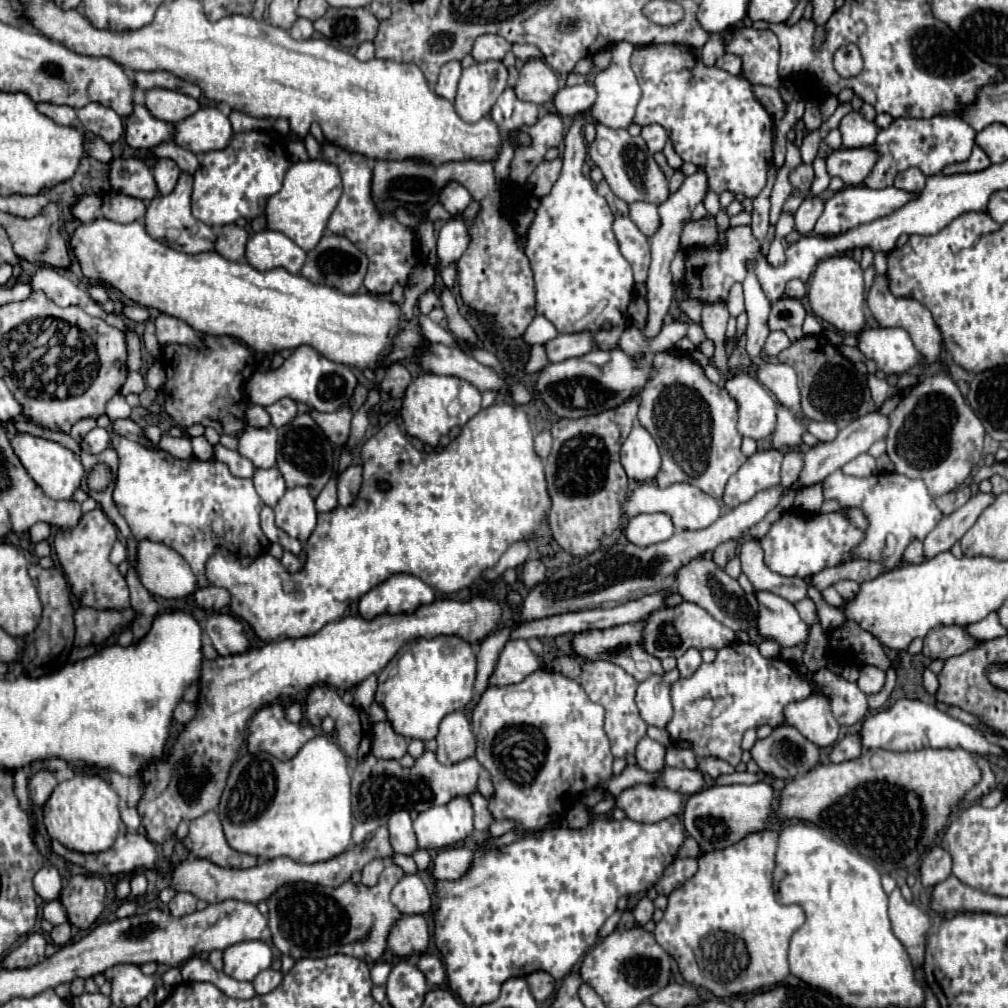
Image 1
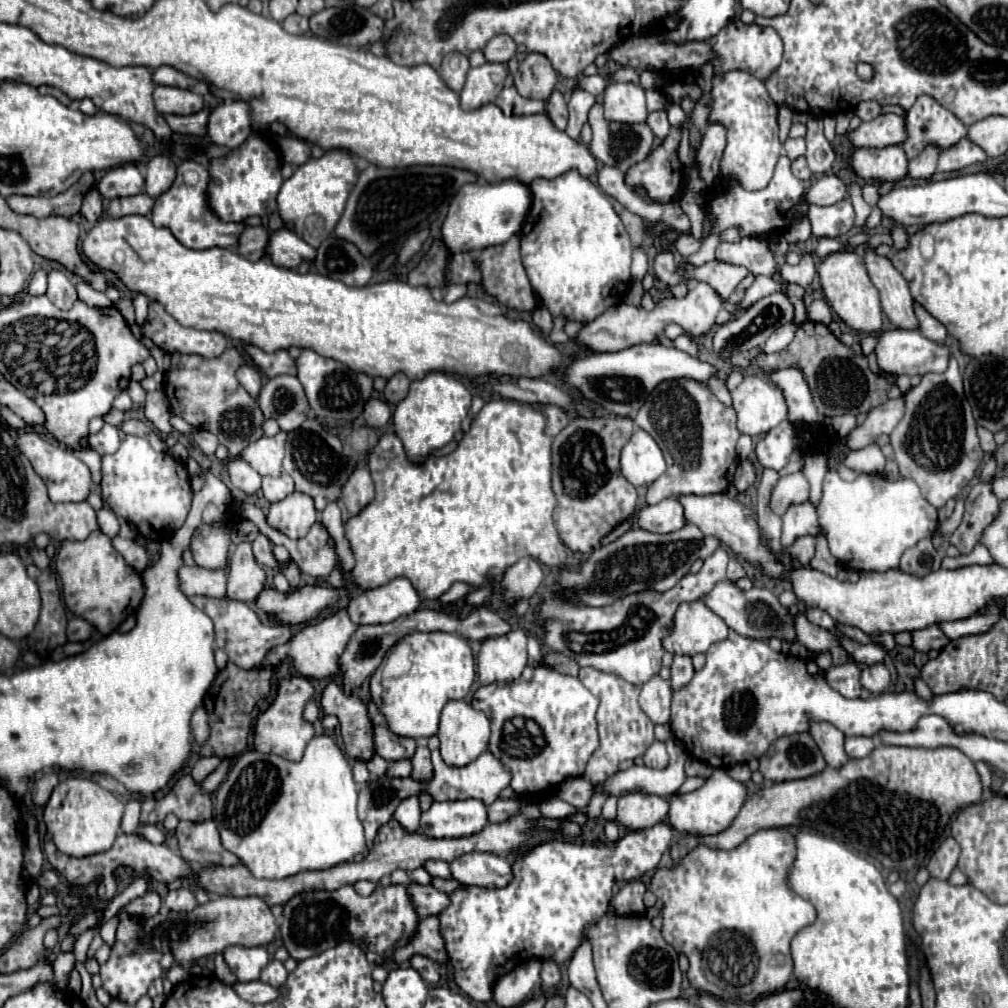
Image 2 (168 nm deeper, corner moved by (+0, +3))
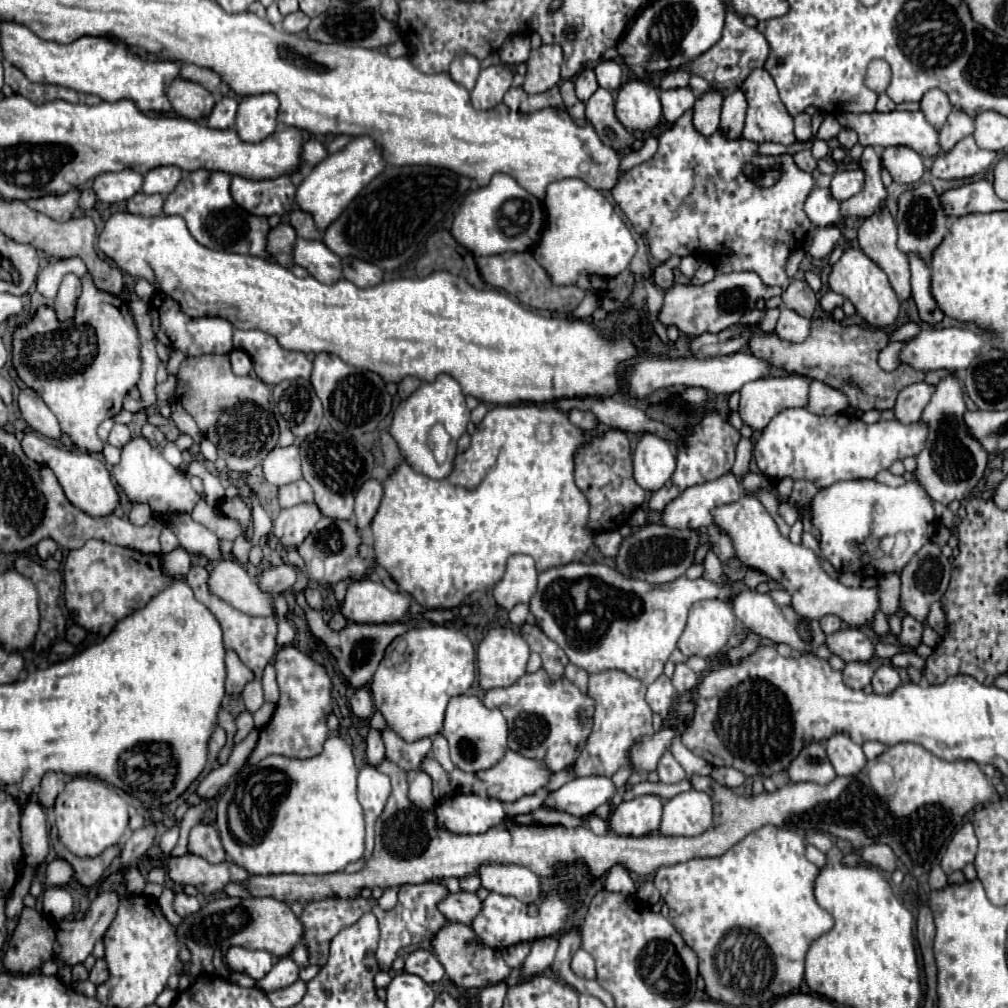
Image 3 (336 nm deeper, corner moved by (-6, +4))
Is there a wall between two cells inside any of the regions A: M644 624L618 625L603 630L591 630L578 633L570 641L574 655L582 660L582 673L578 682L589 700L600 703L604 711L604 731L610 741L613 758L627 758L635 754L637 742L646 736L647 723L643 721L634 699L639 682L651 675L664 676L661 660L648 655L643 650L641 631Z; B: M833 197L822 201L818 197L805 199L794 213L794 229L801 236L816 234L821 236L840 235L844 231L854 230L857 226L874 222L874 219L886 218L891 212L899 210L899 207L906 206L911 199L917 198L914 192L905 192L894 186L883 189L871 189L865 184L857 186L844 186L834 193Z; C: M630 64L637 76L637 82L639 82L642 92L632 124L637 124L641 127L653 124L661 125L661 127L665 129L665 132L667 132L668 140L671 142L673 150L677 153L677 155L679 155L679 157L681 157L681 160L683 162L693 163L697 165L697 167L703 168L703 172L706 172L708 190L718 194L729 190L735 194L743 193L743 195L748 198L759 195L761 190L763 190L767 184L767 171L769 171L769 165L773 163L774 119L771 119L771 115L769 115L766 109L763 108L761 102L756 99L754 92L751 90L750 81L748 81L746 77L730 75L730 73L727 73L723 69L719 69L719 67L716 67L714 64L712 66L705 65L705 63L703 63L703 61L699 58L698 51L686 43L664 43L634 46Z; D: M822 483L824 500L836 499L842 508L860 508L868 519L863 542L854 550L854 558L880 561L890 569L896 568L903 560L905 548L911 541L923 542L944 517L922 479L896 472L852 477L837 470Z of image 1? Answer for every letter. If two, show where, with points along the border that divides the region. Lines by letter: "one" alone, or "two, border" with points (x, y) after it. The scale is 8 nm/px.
A: two, border (583, 661), (585, 659), (595, 660), (597, 658), (611, 660), (638, 682)
B: two, border (824, 202), (822, 212), (813, 226), (813, 232)
C: one
D: one

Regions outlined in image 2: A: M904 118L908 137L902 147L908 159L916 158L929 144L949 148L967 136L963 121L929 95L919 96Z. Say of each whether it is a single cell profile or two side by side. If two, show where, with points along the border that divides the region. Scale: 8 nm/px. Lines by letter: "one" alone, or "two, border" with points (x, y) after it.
A: one

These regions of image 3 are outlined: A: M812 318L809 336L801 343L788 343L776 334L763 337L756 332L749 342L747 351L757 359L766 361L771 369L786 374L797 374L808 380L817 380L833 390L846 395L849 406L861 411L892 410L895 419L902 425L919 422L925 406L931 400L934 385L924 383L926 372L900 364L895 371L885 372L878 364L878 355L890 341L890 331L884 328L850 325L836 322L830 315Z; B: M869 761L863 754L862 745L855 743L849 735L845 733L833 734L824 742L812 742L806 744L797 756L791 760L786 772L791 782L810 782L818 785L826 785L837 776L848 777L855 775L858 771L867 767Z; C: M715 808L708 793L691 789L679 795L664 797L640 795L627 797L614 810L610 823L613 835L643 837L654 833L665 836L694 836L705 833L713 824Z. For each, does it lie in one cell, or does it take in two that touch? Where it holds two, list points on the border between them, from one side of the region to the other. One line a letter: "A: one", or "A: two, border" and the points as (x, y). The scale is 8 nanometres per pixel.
A: two, border (922, 381), (913, 382), (905, 386), (897, 394), (892, 410)
B: two, border (823, 743), (826, 757), (838, 775)
C: two, border (664, 801), (660, 824), (657, 829), (658, 832)

